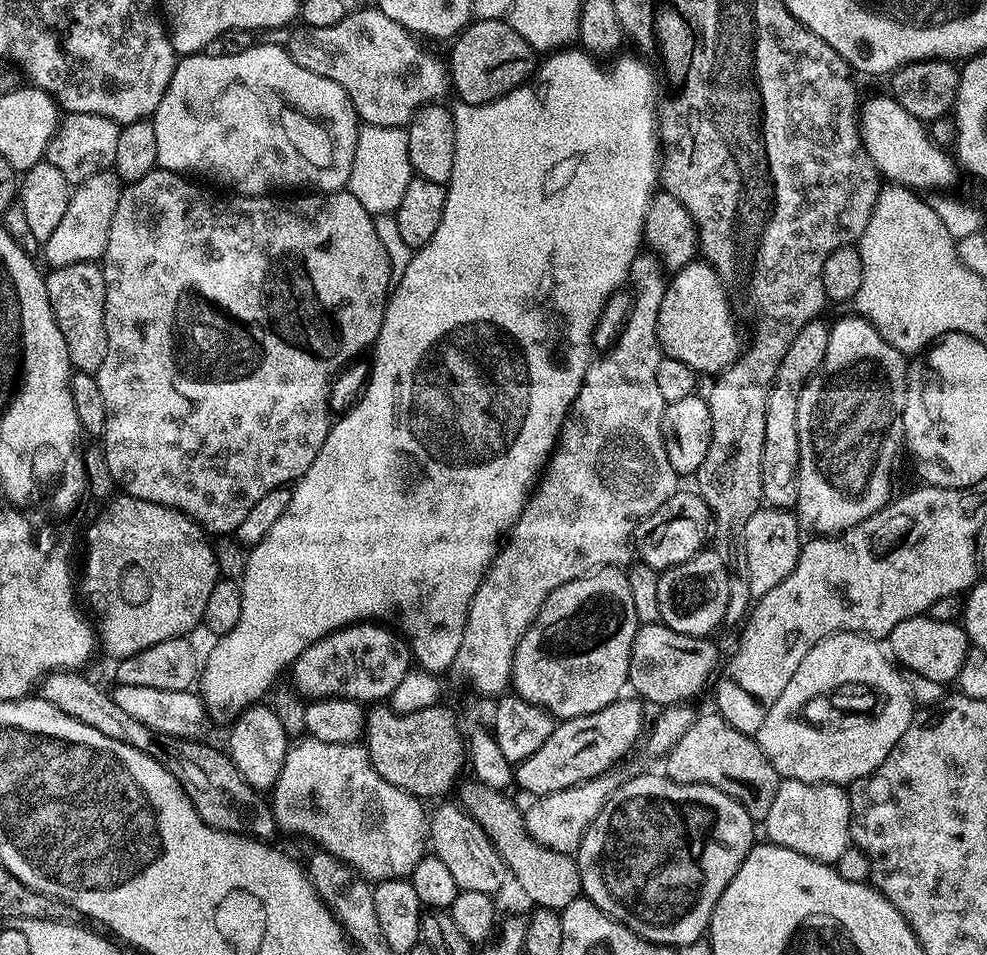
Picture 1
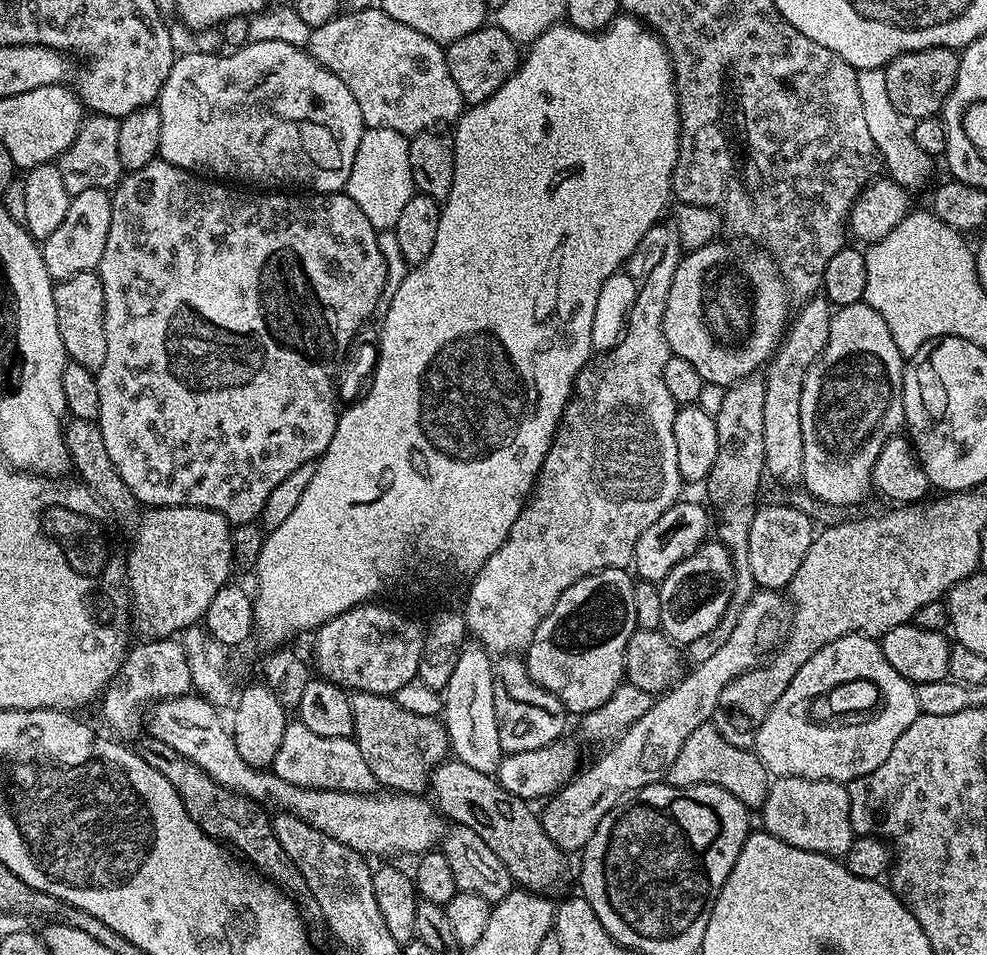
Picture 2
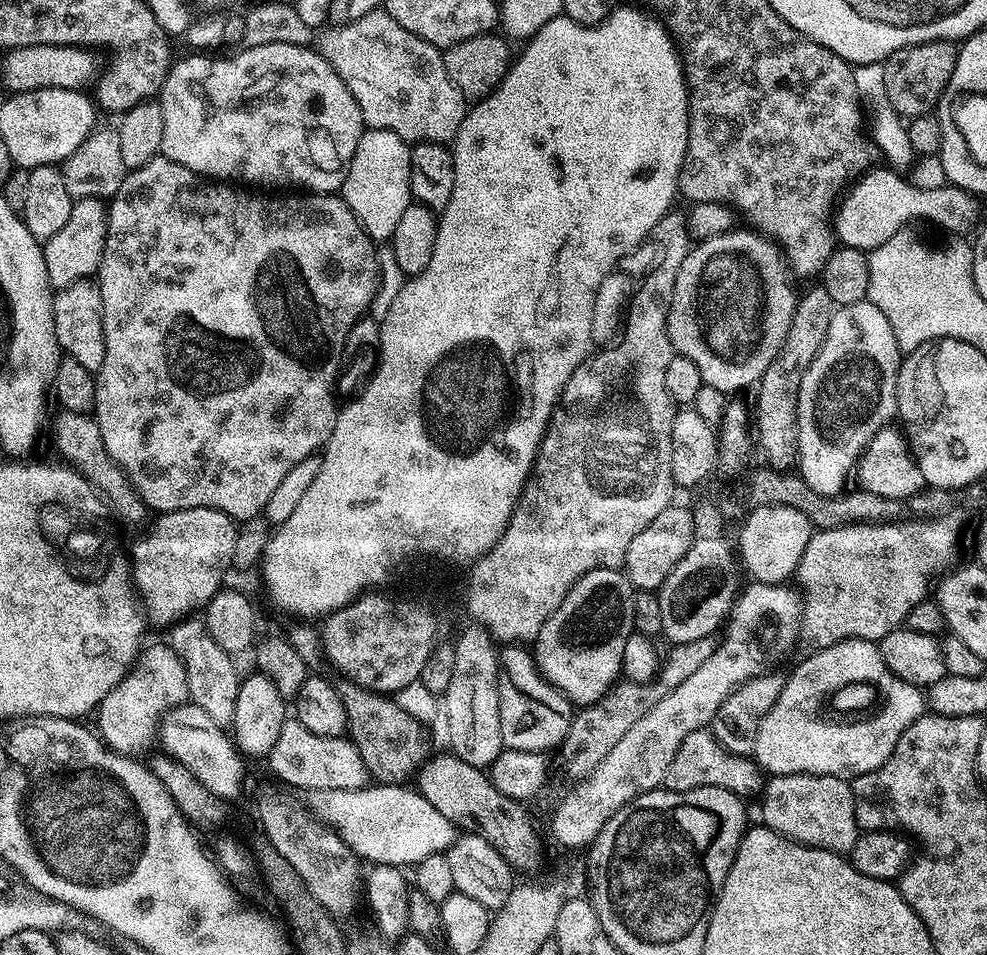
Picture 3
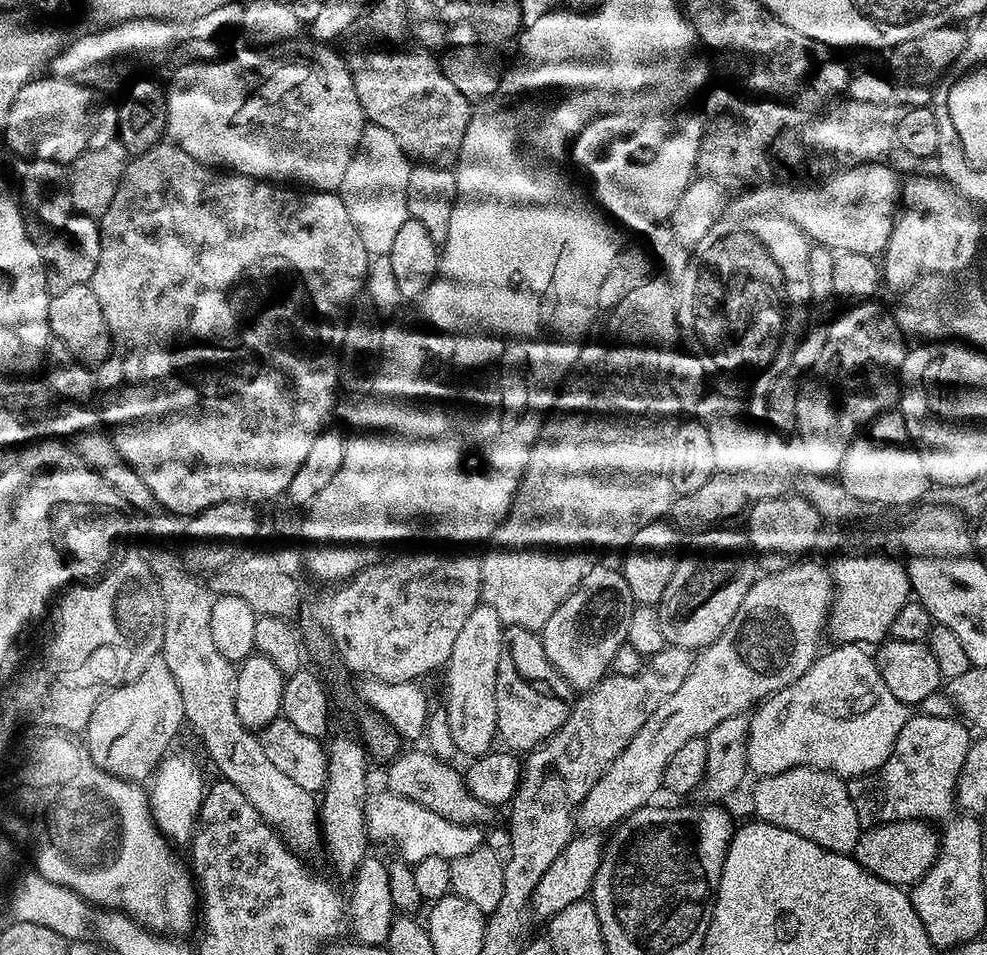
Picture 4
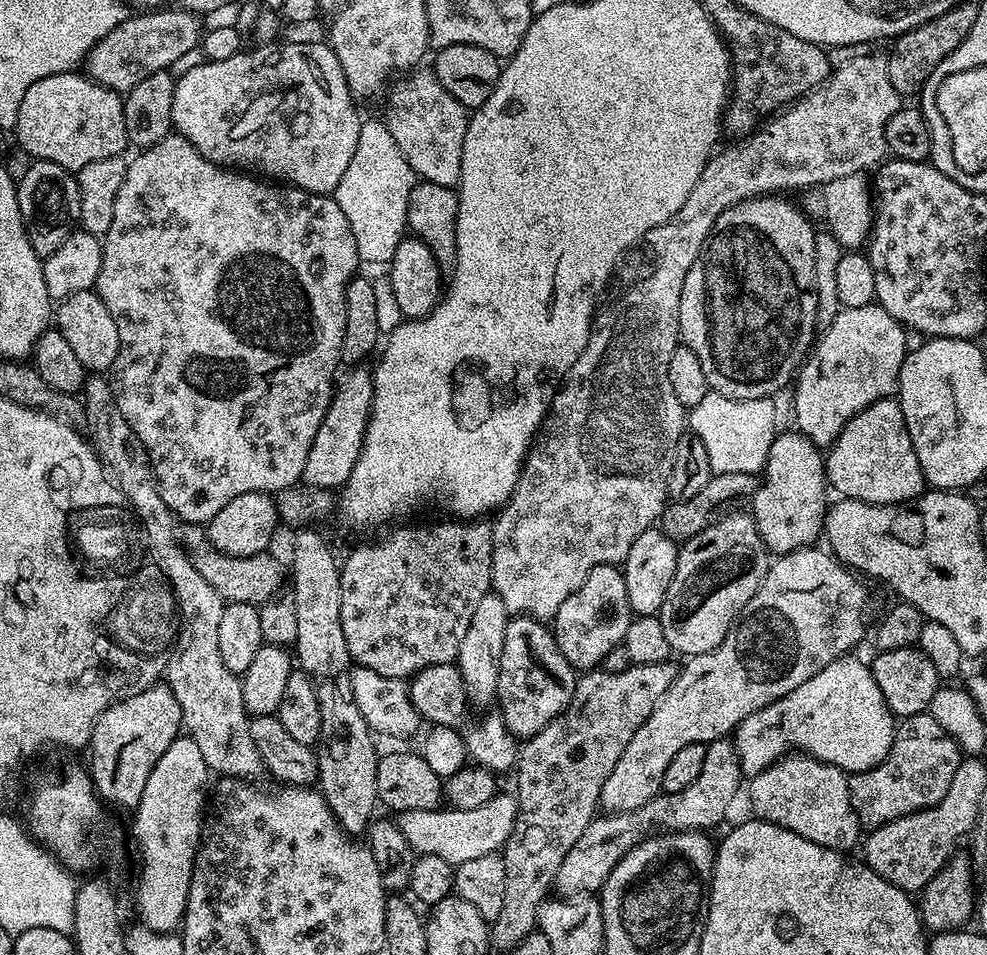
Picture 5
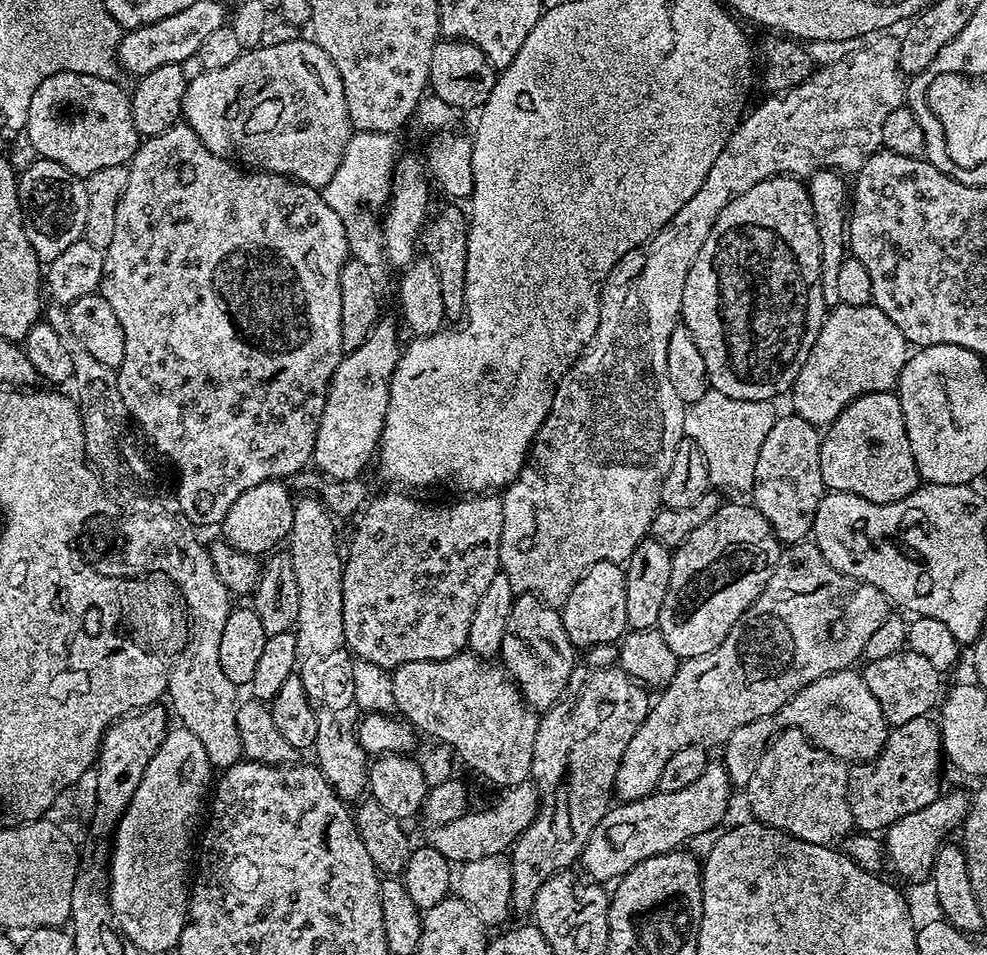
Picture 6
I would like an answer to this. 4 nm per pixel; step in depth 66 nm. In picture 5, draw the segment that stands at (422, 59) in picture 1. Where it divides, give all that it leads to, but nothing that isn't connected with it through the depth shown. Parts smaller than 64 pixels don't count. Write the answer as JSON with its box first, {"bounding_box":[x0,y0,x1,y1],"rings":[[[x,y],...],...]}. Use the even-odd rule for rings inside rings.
{"bounding_box":[386,71,470,188],"rings":[[[413,71],[397,90],[388,108],[386,123],[406,162],[421,181],[456,188],[462,174],[462,146],[470,112],[438,82],[435,71],[420,71]]]}

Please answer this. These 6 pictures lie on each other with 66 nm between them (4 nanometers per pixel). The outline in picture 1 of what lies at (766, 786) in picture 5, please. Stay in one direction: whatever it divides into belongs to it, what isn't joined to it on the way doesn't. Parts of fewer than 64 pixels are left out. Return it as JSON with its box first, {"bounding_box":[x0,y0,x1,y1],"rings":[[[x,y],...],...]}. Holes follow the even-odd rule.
{"bounding_box":[762,779,851,864],"rings":[[[781,779],[778,794],[774,794],[774,803],[770,806],[770,814],[762,821],[762,828],[768,831],[767,839],[771,843],[821,860],[823,864],[832,864],[840,860],[850,846],[851,817],[848,794],[841,785]]]}

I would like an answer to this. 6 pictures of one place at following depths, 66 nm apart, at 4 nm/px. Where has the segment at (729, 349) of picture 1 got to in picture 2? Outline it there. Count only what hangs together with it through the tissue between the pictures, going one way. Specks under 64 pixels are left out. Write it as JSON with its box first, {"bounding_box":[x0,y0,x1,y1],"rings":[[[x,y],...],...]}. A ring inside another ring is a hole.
{"bounding_box":[662,242,755,386],"rings":[[[711,242],[700,249],[689,251],[674,270],[674,282],[670,282],[670,298],[666,298],[666,314],[662,318],[662,330],[668,343],[668,351],[678,358],[686,358],[698,374],[702,374],[705,384],[731,386],[743,376],[755,373],[752,364],[740,364],[740,360],[728,360],[712,340],[708,340],[708,332],[704,332],[704,324],[700,324],[700,276],[704,276],[704,268],[712,264],[712,260],[720,260],[724,256],[726,243]]]}

